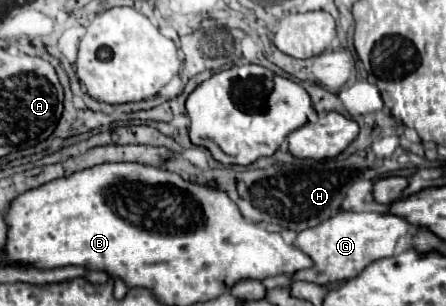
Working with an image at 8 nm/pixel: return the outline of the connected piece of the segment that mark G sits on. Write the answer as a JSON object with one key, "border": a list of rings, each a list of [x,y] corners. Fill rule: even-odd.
{"border":[[[339,211],[326,221],[322,221],[320,225],[298,233],[294,245],[312,257],[314,267],[302,269],[300,273],[294,273],[292,277],[296,281],[308,281],[316,285],[348,281],[360,275],[370,263],[384,257],[392,257],[396,241],[404,237],[408,229],[410,229],[410,223],[404,217],[394,215],[390,211],[382,211],[382,213]]]}

